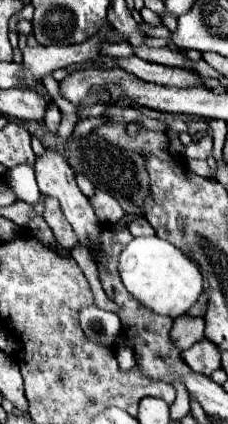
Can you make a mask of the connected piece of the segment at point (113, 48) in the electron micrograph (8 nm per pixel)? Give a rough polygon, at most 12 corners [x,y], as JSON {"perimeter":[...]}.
{"perimeter":[[128,42],[104,46],[100,54],[111,57],[134,55]]}

